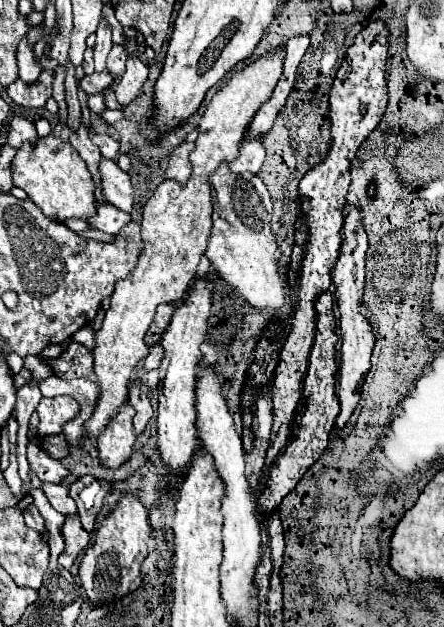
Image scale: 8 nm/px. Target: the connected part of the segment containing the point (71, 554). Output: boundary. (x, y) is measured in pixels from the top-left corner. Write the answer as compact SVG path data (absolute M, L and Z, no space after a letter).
M77 513L65 517L61 533L65 537L65 551L59 555L59 565L63 565L65 569L71 569L77 555L89 545L91 535L81 527L81 521L79 521Z

